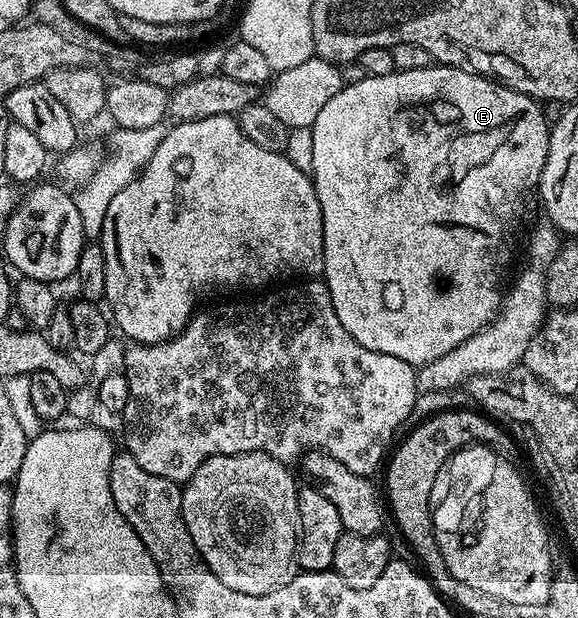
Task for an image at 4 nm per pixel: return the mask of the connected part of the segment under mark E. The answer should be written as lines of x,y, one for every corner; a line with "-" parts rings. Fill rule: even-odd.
432,66
404,72
396,70
385,74
384,77
367,74
359,82
344,83
340,92
334,94
333,98
330,98
329,102
322,107
316,120
310,126
313,134
313,170
309,173
311,182
315,185
317,202
321,202
321,218
323,219
323,271
321,276
329,290
329,298
333,298
333,310
337,310
337,318
341,318
341,324
345,326
345,330
349,330
349,334
353,334
353,338
361,342
361,346
369,350
377,350
377,354
393,354
393,358
401,358
401,362
409,362
412,366
422,366
429,362
437,362
437,358
449,354
451,350
461,346
461,342
473,338
473,334
480,332
486,324
491,323
499,315
499,306
505,295
504,289
502,287
499,289
499,283
502,282
503,271
506,270
507,263
511,260
511,251
515,248
515,235
518,234
519,227
523,224
523,215
527,212
527,199
530,196
532,199
533,193
539,187
539,179
545,170
545,158
549,154
551,129
549,120
543,117
543,112
539,108
542,108
540,101
532,100
531,97
512,88
506,88
494,78
480,76
466,67
449,68
446,66

